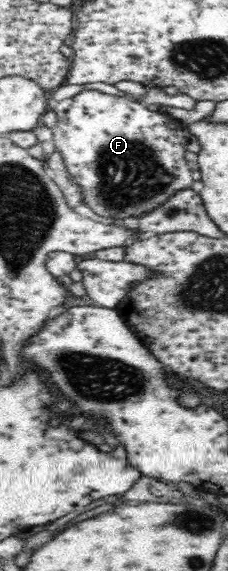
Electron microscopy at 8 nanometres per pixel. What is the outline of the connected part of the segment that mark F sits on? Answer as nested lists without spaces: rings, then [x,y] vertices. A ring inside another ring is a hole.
[[[84,90],[66,98],[58,102],[54,111],[58,117],[52,129],[55,148],[62,154],[69,176],[82,188],[83,202],[96,214],[128,218],[148,213],[179,190],[192,186],[192,170],[184,159],[185,141],[191,135],[189,127],[164,116],[164,112],[158,114],[134,99],[118,98],[98,90]]]

